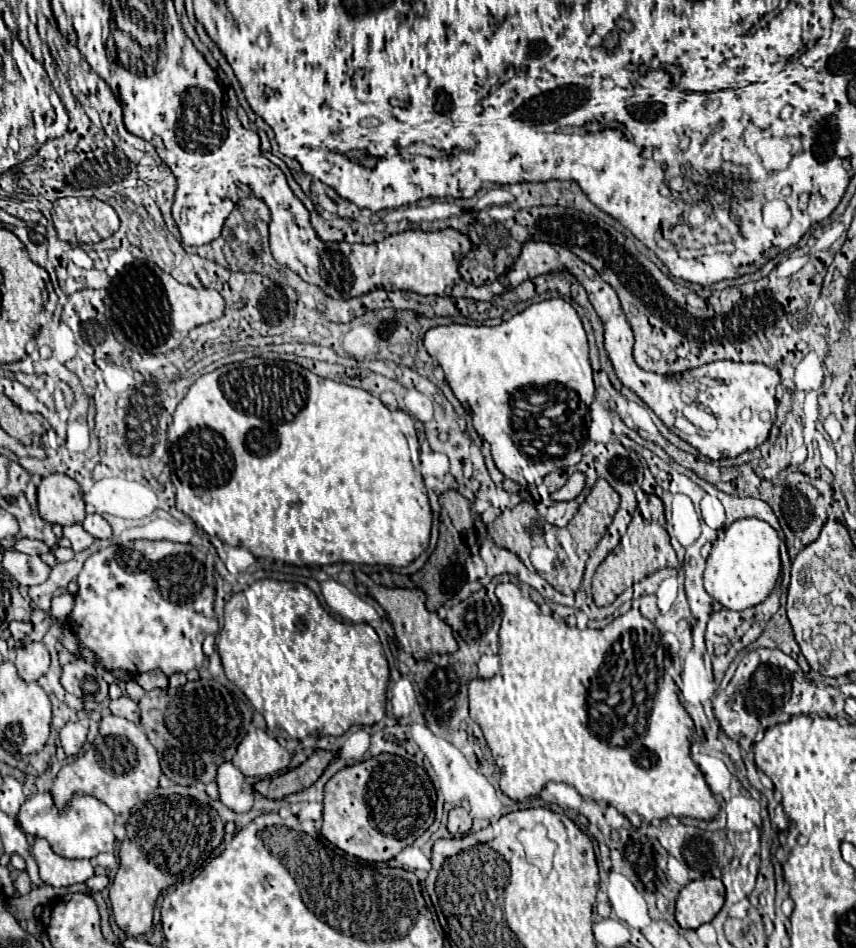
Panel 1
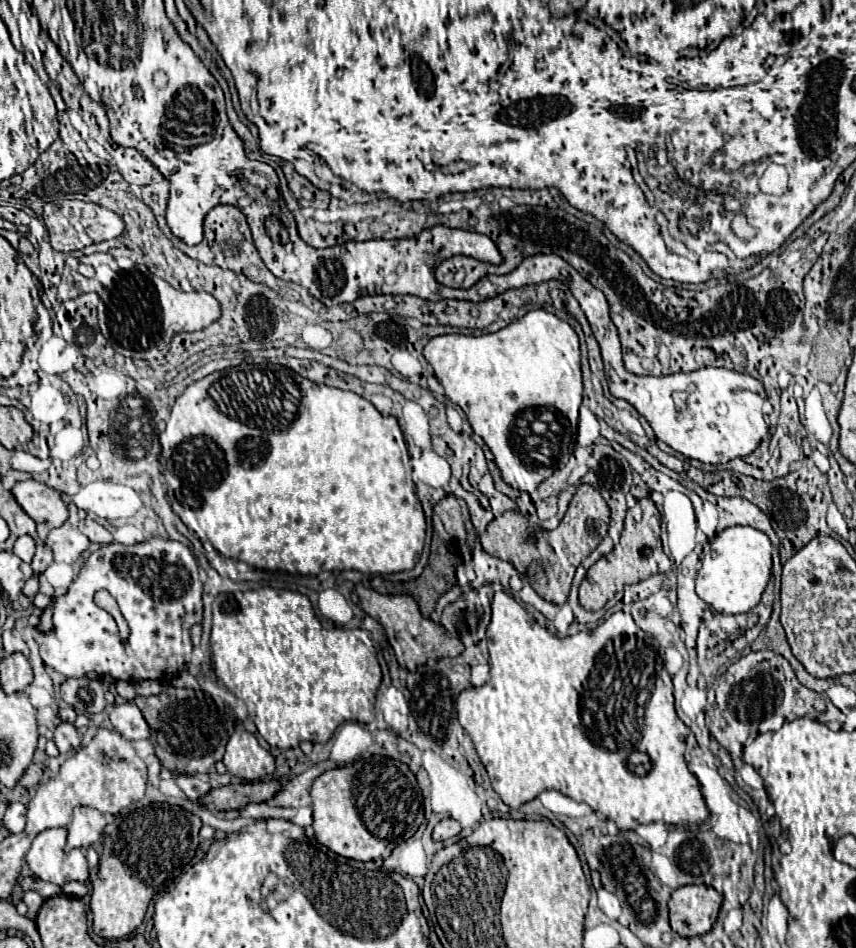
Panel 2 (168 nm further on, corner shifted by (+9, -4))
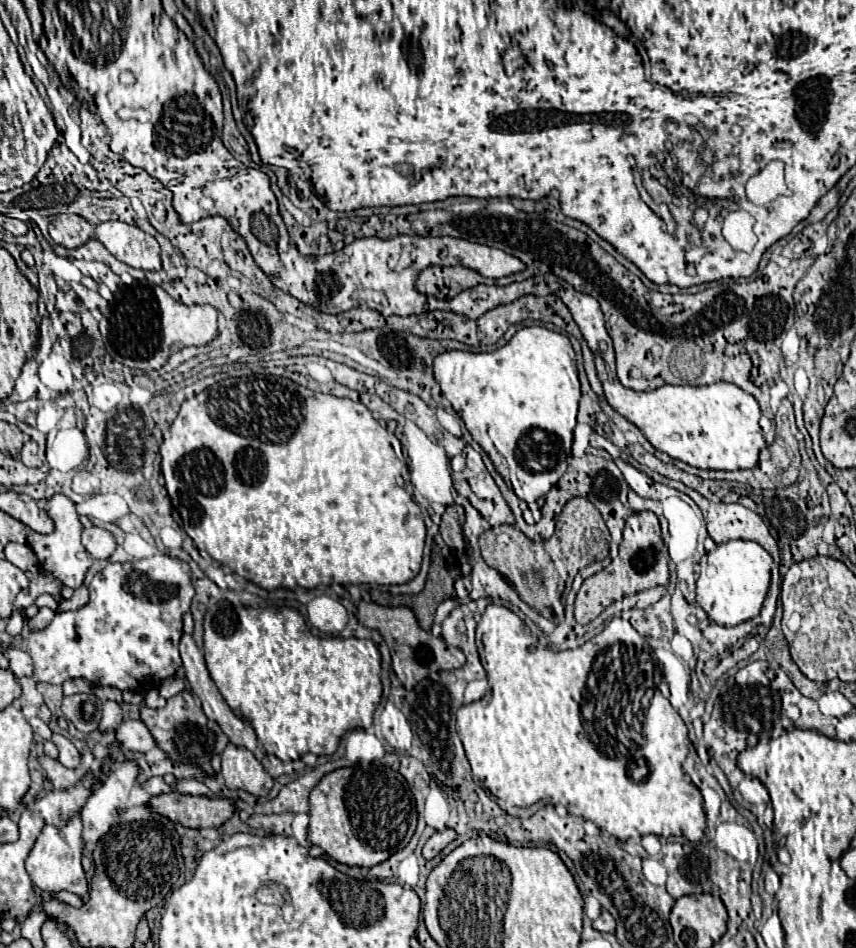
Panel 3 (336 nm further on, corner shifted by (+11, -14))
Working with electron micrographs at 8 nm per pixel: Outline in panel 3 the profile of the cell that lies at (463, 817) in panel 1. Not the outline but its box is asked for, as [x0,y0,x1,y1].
[423,828,455,858]

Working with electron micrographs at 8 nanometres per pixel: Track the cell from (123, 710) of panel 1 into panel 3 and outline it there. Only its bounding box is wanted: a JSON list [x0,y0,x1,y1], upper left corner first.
[115,720,155,752]

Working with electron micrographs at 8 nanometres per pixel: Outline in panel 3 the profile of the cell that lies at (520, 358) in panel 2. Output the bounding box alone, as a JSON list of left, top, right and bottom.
[433,326,581,504]

